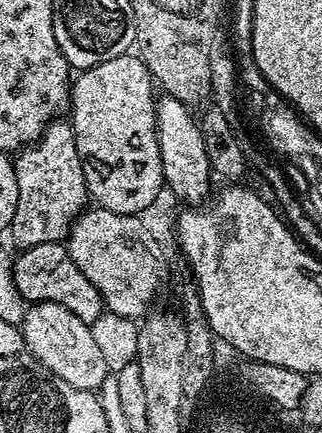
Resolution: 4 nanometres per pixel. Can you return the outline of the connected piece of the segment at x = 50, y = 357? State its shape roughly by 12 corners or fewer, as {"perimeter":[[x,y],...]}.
{"perimeter":[[32,303],[21,330],[33,357],[98,392],[109,376],[91,327],[56,303]]}

